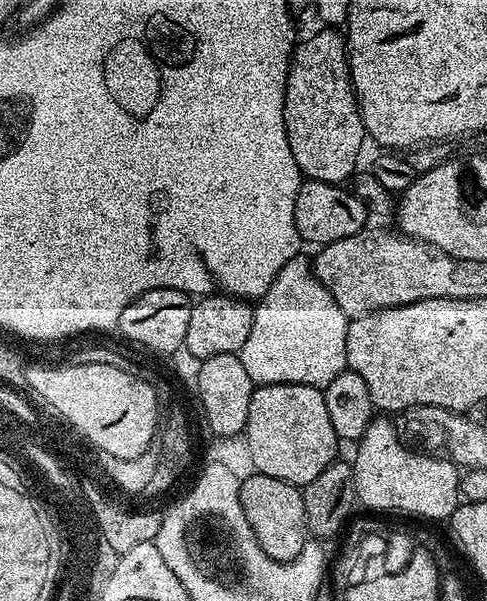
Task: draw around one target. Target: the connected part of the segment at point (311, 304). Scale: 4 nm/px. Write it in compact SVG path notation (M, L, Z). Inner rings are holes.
M301 254L290 258L286 266L274 278L270 290L261 296L252 313L250 338L242 346L238 354L242 366L246 366L246 374L250 374L253 385L261 384L313 384L315 388L323 390L338 374L348 368L346 358L346 330L349 317L334 302L334 298L318 282L314 271L314 264L307 255Z

